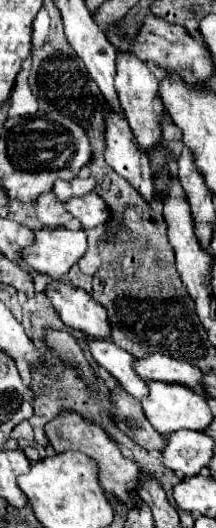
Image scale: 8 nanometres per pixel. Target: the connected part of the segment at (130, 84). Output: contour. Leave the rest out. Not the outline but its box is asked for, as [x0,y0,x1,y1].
[115,50,163,152]

